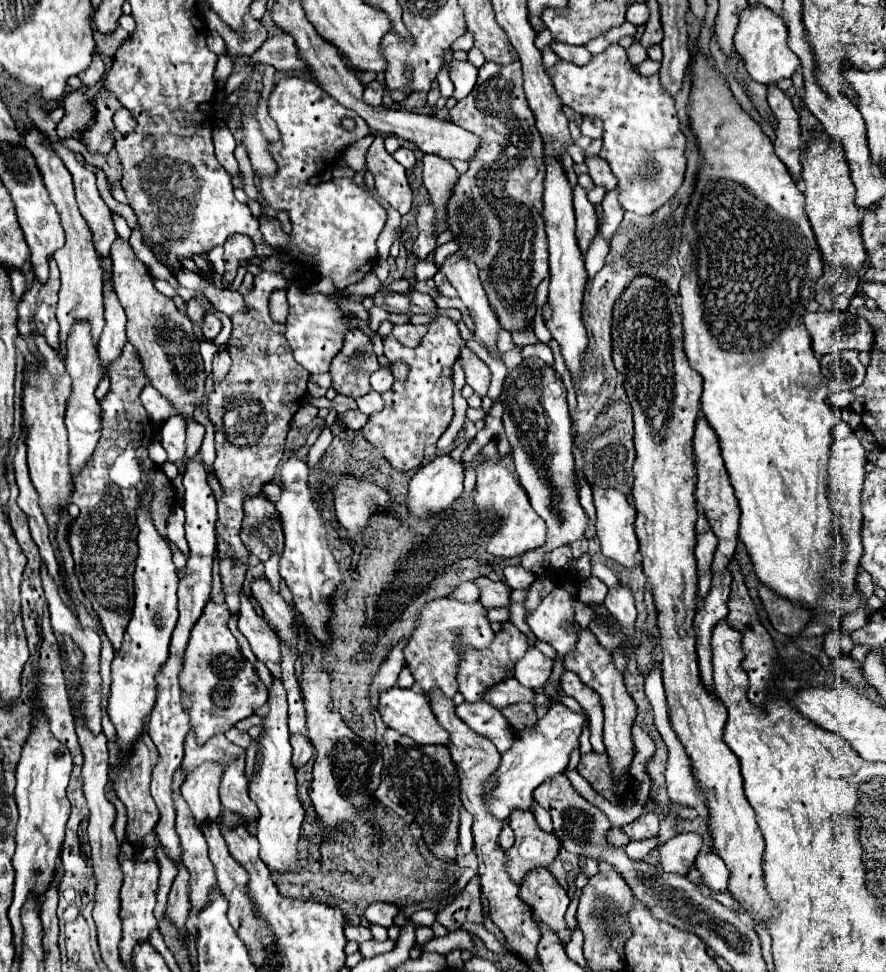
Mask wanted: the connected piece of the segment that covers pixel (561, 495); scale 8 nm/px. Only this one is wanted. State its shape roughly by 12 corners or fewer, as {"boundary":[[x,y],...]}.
{"boundary":[[538,357],[508,373],[500,403],[520,485],[550,541],[582,539],[566,387]]}

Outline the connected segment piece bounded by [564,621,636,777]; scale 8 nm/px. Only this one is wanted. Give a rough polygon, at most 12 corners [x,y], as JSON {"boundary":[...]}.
{"boundary":[[590,629],[564,667],[600,695],[604,745],[620,777],[634,757],[636,703]]}

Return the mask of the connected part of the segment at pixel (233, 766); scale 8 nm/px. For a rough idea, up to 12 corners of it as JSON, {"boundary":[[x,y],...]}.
{"boundary":[[186,735],[182,767],[192,773],[202,761],[224,767],[222,807],[258,821],[248,797],[244,749],[224,735],[198,745]]}

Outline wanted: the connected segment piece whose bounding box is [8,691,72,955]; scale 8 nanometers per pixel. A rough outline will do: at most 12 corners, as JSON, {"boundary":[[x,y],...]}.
{"boundary":[[40,695],[16,767],[14,901],[42,897],[70,817],[70,751],[50,733]]}

